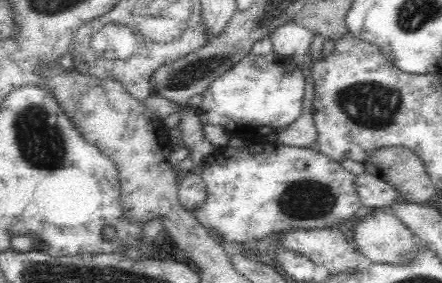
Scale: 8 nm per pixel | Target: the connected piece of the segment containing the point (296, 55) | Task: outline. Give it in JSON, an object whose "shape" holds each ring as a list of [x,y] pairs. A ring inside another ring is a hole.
{"shape":[[[294,21],[280,25],[280,29],[274,29],[270,33],[270,41],[274,47],[274,53],[280,57],[292,59],[292,63],[302,69],[306,55],[310,51],[310,45],[314,41],[314,33],[296,25]]]}

